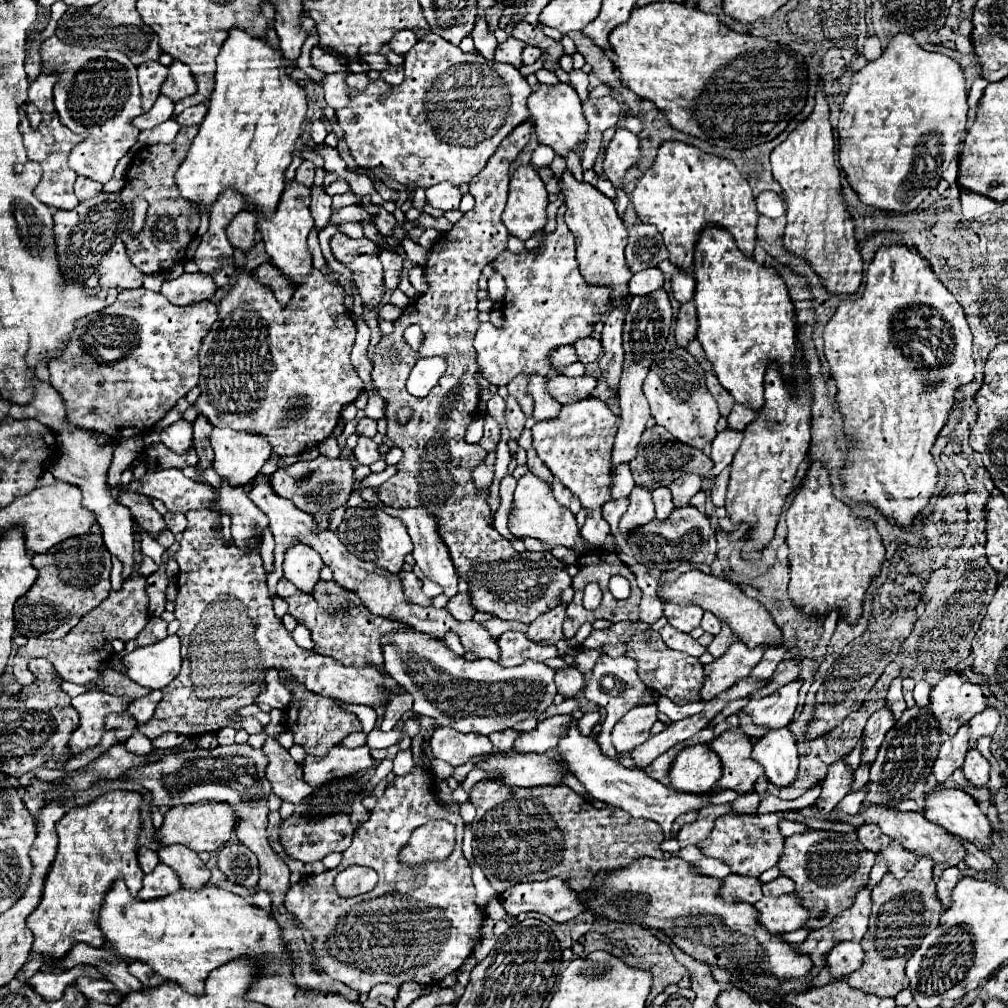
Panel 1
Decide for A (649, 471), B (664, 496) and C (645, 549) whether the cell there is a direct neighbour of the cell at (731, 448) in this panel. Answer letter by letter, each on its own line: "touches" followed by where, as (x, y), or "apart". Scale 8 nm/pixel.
A: touches (712, 466)
B: apart
C: apart

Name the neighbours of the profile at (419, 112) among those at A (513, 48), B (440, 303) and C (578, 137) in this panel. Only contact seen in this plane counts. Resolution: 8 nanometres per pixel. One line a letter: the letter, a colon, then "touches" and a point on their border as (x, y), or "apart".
A: touches (507, 63)
B: touches (498, 146)
C: touches (528, 107)

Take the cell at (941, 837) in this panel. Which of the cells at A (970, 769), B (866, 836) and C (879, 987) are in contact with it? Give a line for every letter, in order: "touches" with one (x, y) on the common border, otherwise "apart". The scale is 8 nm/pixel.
A: apart
B: touches (879, 827)
C: touches (932, 864)

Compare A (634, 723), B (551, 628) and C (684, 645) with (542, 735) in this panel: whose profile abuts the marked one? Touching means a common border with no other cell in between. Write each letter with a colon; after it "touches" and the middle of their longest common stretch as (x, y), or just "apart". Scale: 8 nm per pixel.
A: apart
B: apart
C: apart

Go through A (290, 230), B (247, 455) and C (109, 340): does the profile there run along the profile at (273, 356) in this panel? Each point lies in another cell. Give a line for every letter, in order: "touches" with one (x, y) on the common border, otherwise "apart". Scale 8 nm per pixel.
A: touches (305, 279)
B: touches (248, 432)
C: touches (202, 343)

